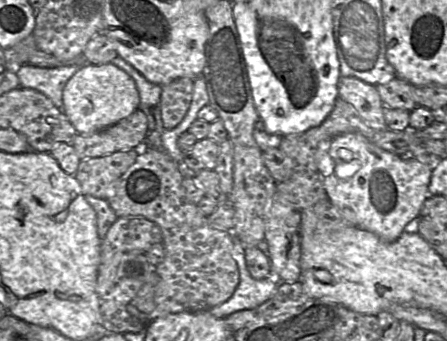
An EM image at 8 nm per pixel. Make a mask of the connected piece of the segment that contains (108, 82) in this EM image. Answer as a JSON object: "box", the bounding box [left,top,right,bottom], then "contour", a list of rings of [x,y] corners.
{"box":[63,62,140,134],"contour":[[[112,62],[85,63],[63,89],[64,113],[79,134],[91,134],[131,115],[139,108],[140,96],[135,81]]]}

